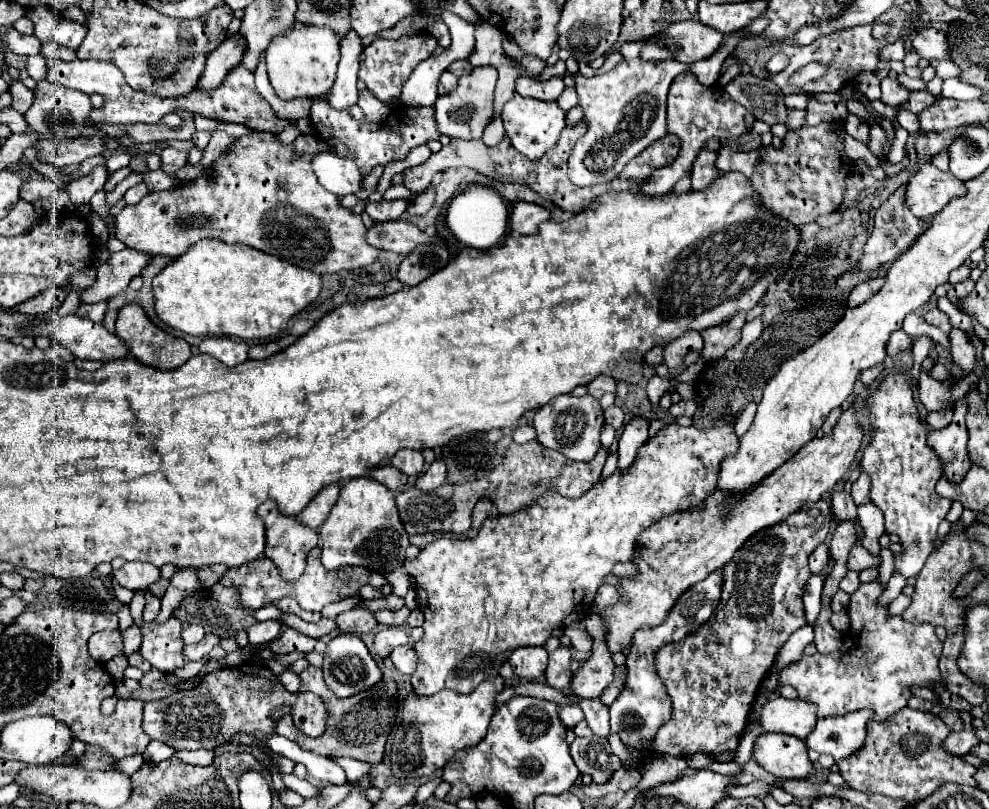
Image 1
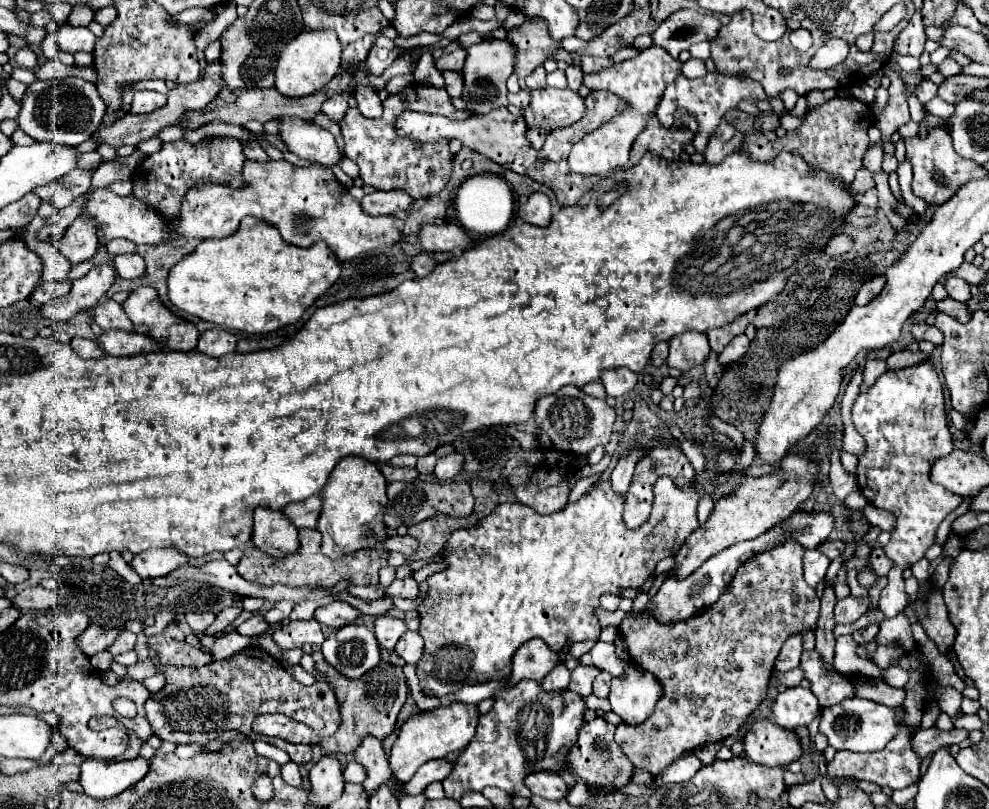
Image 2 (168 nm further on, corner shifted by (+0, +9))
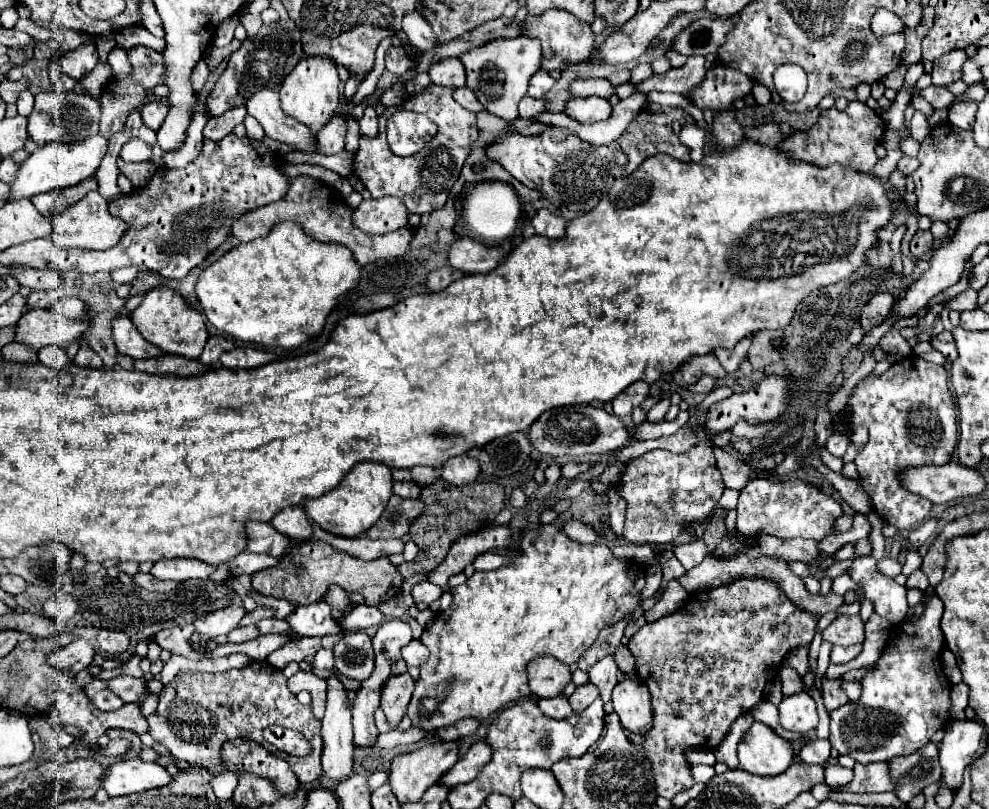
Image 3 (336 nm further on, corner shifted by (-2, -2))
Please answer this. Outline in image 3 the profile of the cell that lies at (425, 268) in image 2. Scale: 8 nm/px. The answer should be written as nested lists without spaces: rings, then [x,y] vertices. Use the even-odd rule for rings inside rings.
[[[442,267],[442,269],[436,269],[436,271],[432,271],[428,275],[428,287],[430,287],[430,291],[442,291],[450,283],[454,283],[454,281],[458,281],[462,277],[464,277],[462,271],[454,269],[454,267]]]

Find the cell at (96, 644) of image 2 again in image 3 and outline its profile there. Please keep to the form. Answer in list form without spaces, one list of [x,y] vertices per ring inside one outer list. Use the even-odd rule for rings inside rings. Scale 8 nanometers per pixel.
[[[76,639],[68,645],[60,645],[56,647],[48,657],[46,657],[48,665],[52,665],[54,669],[68,669],[72,673],[78,673],[82,669],[86,669],[92,661],[94,661],[94,649],[88,641]]]

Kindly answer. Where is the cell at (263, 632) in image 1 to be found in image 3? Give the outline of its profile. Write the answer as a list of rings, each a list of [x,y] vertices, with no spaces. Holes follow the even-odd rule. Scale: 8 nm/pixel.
[[[246,625],[246,627],[238,627],[238,629],[230,631],[228,641],[230,643],[244,643],[244,641],[250,641],[250,639],[254,639],[258,635],[260,635],[260,631],[254,625]]]

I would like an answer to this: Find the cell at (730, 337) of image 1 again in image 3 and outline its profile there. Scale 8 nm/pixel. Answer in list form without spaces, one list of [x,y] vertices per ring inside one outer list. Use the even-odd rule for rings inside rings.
[[[746,337],[746,339],[742,339],[736,347],[732,347],[732,349],[722,349],[722,347],[718,347],[716,351],[714,351],[714,355],[718,357],[718,361],[720,361],[720,365],[728,371],[728,373],[736,373],[738,369],[740,369],[740,363],[746,359],[746,355],[748,355],[748,347],[750,347],[750,339]]]

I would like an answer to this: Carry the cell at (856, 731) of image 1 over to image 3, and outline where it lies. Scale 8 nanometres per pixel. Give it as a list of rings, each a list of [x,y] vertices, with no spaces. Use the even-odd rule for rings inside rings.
[[[924,591],[922,597],[924,613],[916,619],[906,619],[900,625],[890,629],[890,635],[880,659],[866,671],[862,677],[862,695],[858,701],[848,701],[846,705],[838,707],[830,713],[830,743],[832,749],[840,755],[850,755],[858,763],[876,763],[876,761],[890,761],[898,755],[916,753],[920,747],[930,743],[932,735],[950,721],[950,681],[946,679],[940,663],[944,635],[940,629],[940,619],[944,613],[944,605],[936,595]]]

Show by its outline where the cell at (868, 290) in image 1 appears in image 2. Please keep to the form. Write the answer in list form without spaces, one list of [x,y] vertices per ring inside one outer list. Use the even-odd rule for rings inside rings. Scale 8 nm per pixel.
[[[876,276],[876,278],[864,282],[862,288],[860,288],[860,292],[858,292],[858,296],[856,296],[856,300],[854,300],[854,304],[856,304],[856,306],[864,306],[864,304],[870,302],[872,298],[876,298],[876,296],[880,294],[880,290],[884,288],[884,282],[886,282],[884,276]]]

